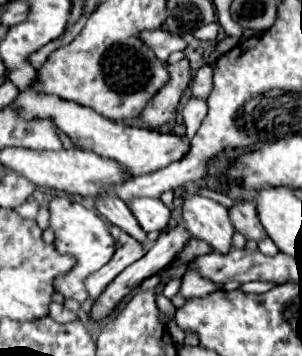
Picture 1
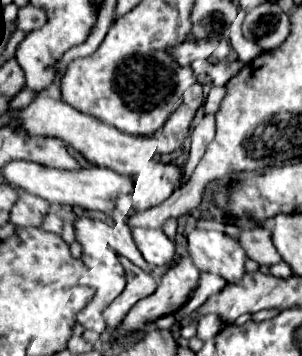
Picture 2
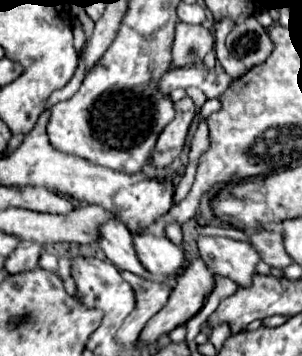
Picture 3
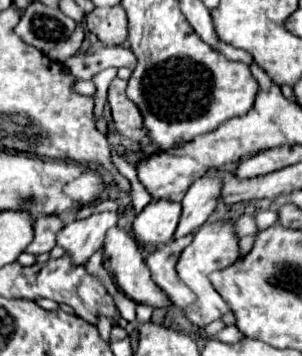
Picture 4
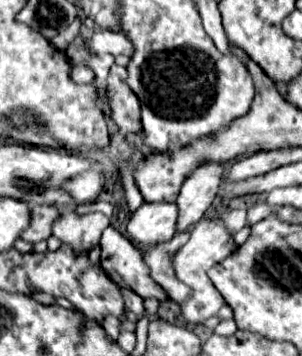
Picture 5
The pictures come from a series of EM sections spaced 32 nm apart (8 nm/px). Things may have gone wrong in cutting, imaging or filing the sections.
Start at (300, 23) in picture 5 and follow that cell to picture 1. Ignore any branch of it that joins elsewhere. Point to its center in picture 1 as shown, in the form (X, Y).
(14, 12)

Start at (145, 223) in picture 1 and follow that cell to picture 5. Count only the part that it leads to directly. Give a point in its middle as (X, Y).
(154, 223)

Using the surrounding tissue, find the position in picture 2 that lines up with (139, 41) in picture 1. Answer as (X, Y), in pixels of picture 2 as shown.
(159, 55)

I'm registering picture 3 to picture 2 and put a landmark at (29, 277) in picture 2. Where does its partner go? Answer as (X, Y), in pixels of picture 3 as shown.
(24, 322)

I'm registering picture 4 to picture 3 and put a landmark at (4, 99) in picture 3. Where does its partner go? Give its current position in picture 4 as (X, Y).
(299, 52)

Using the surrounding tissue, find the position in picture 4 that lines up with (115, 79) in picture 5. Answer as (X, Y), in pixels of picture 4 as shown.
(116, 91)

